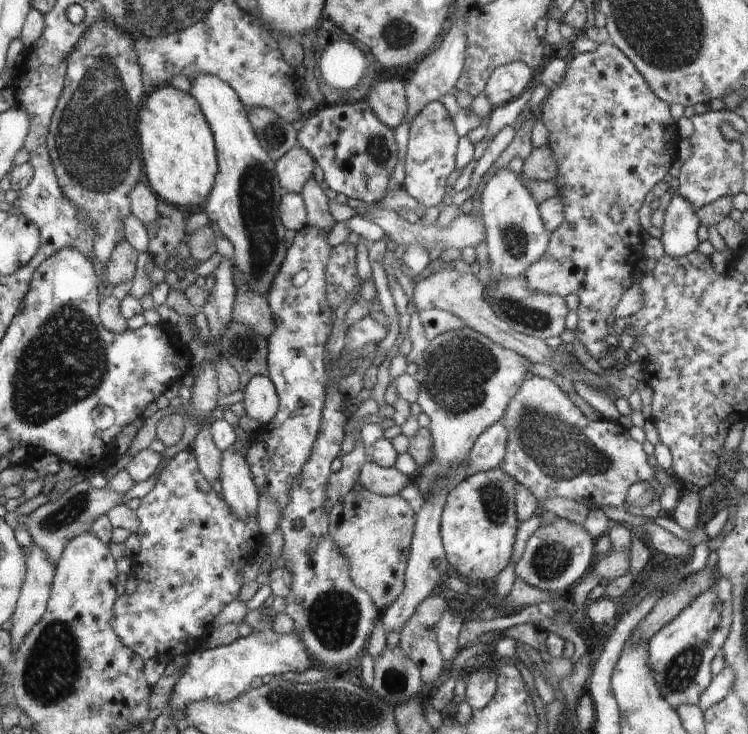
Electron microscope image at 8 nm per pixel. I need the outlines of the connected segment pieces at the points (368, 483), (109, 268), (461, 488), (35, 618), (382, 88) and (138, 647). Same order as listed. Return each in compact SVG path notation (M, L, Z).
M366 462L360 467L359 480L369 493L387 497L398 495L413 481L412 478L405 477L394 467L385 469L371 462Z
M124 238L118 241L110 253L106 263L106 278L109 284L116 286L134 277L138 252Z
M496 467L486 472L466 476L447 494L441 514L440 534L449 566L460 576L466 576L472 581L478 580L478 582L486 584L493 583L496 576L506 568L512 556L516 529L519 525L515 511L514 487L516 483L518 483L517 480L502 472L500 467Z
M37 544L32 546L26 554L25 581L13 612L11 636L11 650L16 652L23 644L27 634L42 618L50 596L55 566L49 561L46 552Z
M384 80L372 86L367 101L376 118L386 126L397 128L407 109L404 82Z
M192 449L180 451L174 455L170 464L162 470L157 477L154 489L146 496L141 498L141 504L135 511L138 517L138 540L140 540L140 550L136 554L130 554L131 557L131 575L136 577L138 582L136 591L132 594L123 594L116 599L113 606L113 615L110 621L114 634L120 639L120 642L127 646L133 653L136 653L144 661L150 658L157 660L172 660L178 655L189 655L192 651L198 651L202 647L204 639L214 628L213 622L217 614L226 606L238 598L240 588L244 584L242 578L242 569L250 563L253 563L254 556L261 544L265 544L265 538L260 533L258 521L255 516L248 516L247 519L237 517L228 503L224 500L219 489L210 484L206 477L200 472L195 454Z

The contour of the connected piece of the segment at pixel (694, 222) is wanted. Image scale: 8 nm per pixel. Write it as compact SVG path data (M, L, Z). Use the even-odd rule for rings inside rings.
M673 191L673 197L664 213L664 225L661 242L665 254L678 258L690 254L698 248L700 241L696 234L700 226L694 207L678 193Z

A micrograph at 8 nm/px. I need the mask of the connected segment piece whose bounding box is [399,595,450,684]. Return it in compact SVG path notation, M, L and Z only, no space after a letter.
M430 595L416 607L414 614L401 628L400 650L416 663L423 682L438 684L444 670L445 660L437 643L436 625L448 603L440 596Z

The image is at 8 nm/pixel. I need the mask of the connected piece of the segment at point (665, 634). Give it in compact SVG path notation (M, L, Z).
M719 577L716 586L699 594L676 615L676 618L657 630L647 642L653 677L660 694L674 710L680 705L699 704L700 695L709 686L713 677L710 663L724 646L731 629L732 617L731 582L728 578Z

